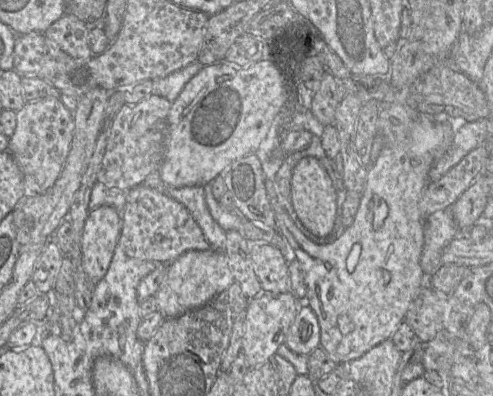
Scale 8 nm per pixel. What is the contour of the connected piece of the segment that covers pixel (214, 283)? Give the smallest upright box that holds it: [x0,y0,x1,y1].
[155,249,234,319]

